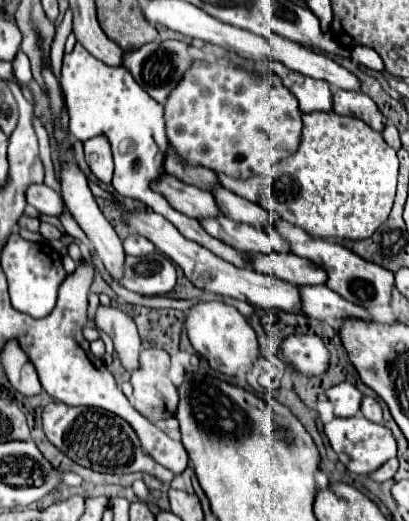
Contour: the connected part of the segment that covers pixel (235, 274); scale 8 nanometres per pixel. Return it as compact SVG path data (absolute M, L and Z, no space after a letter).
M123 213L123 221L125 221L127 227L133 227L139 235L147 237L175 265L179 265L183 269L185 277L195 287L199 287L203 291L211 291L215 295L247 301L253 307L261 307L261 309L269 309L269 311L281 309L285 313L303 315L303 311L301 311L301 297L299 297L299 287L297 285L287 283L287 281L283 281L279 277L271 277L271 275L259 273L259 271L255 271L249 265L243 267L243 269L237 269L235 265L223 261L221 257L217 257L209 249L201 247L199 243L185 239L165 217L161 217L157 213Z

